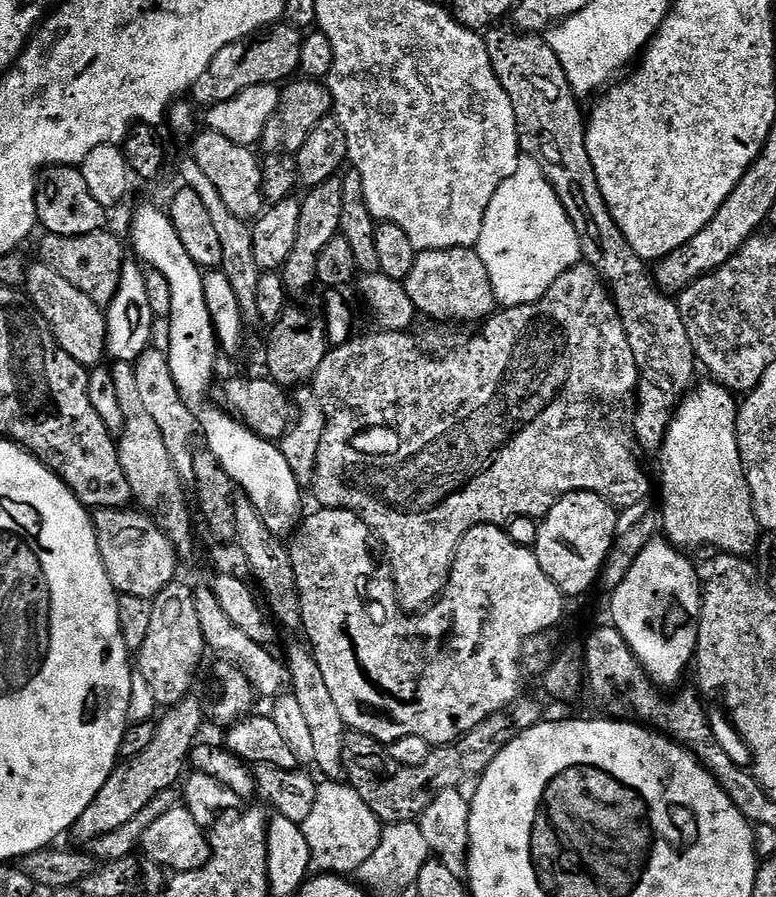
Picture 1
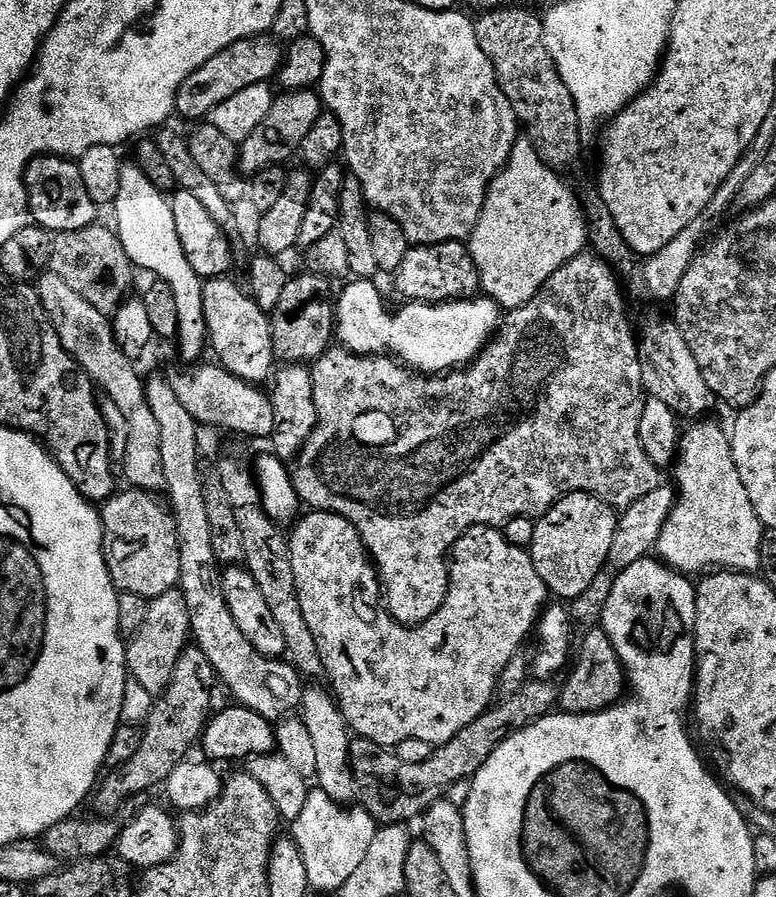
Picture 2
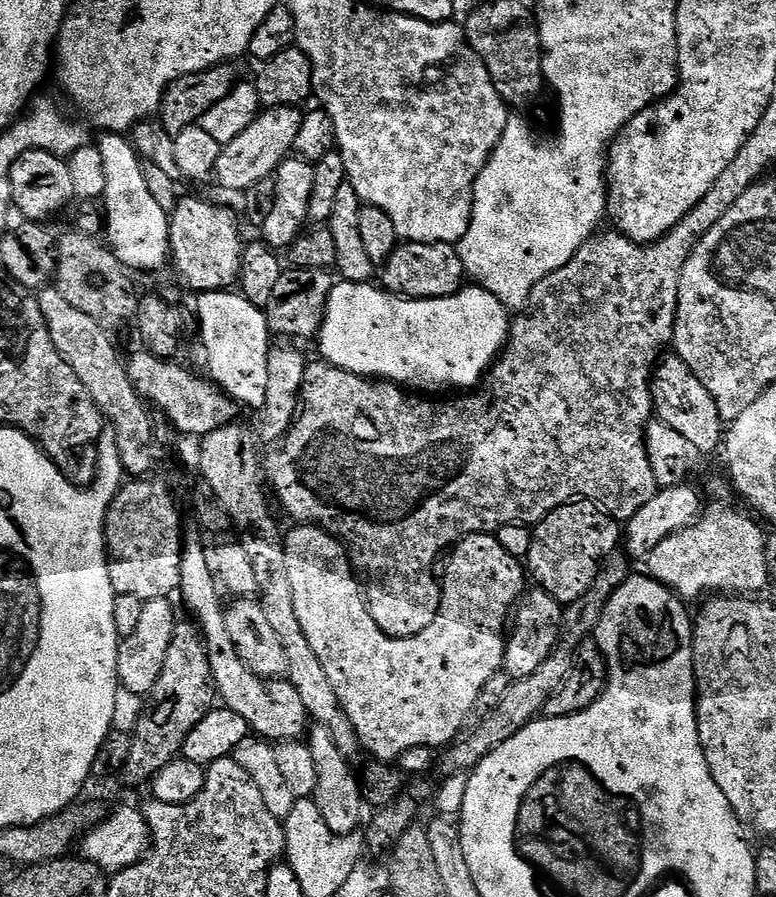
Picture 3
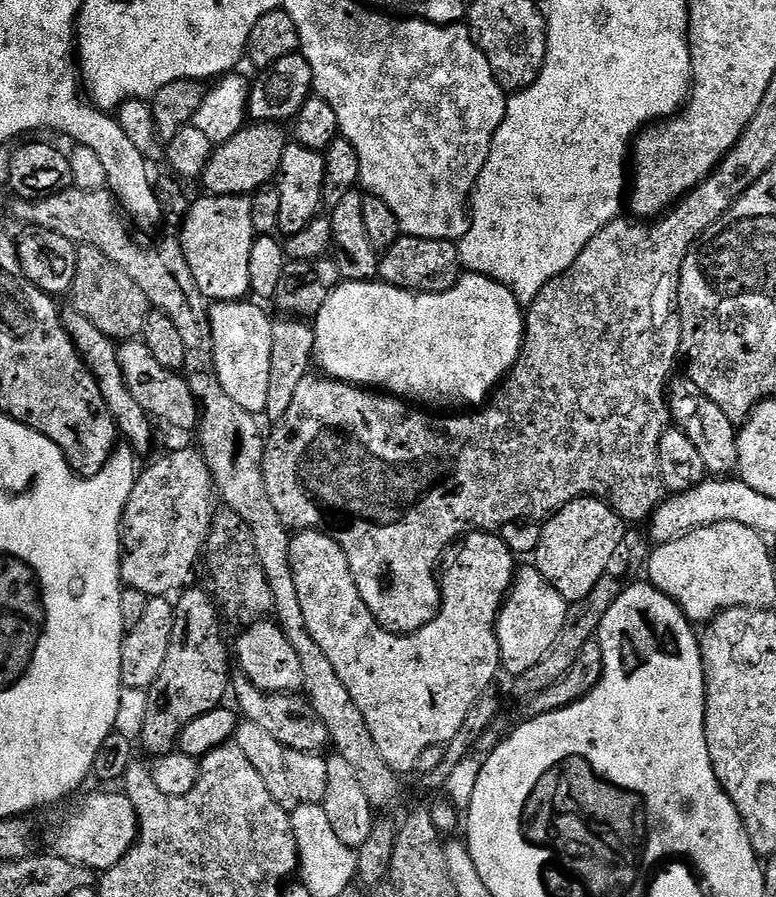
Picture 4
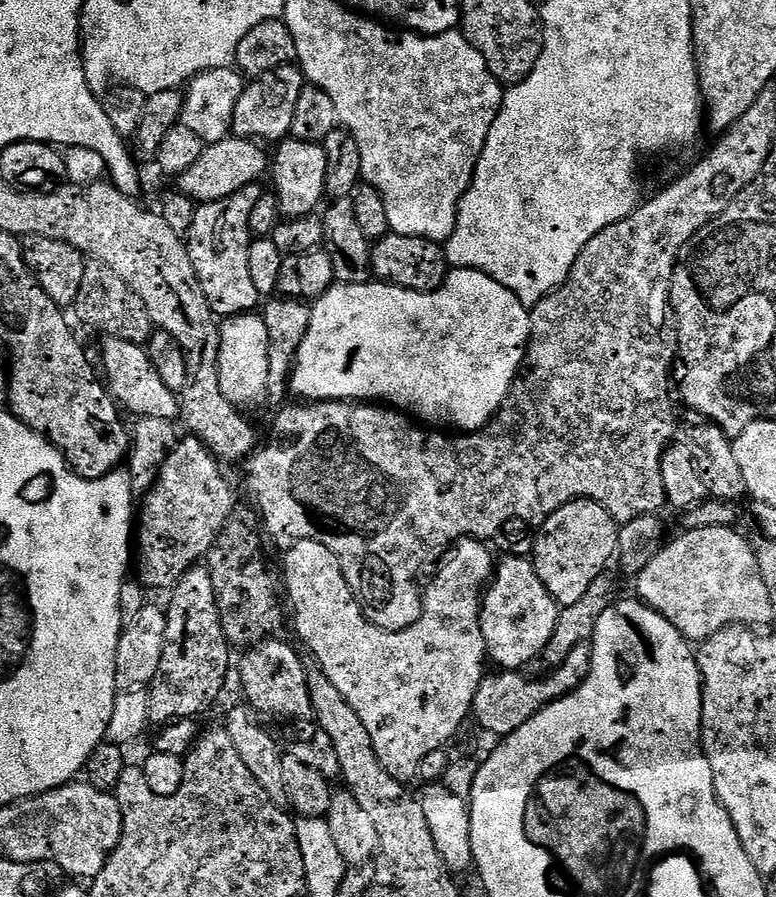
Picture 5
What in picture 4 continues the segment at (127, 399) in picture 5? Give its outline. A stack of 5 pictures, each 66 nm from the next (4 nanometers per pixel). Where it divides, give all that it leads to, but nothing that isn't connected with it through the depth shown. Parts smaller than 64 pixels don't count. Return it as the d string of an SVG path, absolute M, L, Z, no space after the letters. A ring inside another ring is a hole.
M142 340L125 341L118 349L117 356L131 396L144 412L151 417L166 420L170 425L188 430L199 425L199 402L193 395L187 379L175 370L162 366Z

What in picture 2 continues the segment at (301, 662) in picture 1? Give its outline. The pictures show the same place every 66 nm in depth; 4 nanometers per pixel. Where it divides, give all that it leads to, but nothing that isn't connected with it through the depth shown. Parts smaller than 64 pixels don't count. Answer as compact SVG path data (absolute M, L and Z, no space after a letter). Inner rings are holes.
M327 687L308 688L300 696L298 719L306 726L317 753L316 782L319 789L345 806L355 803L360 796L359 784L351 765L352 740L348 720L340 711L339 703Z

